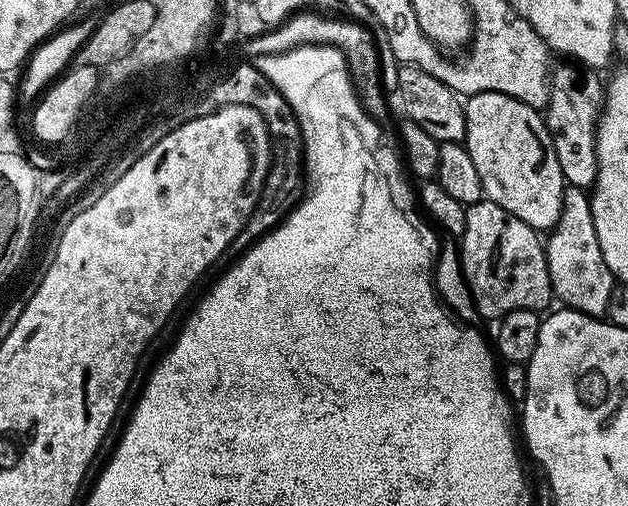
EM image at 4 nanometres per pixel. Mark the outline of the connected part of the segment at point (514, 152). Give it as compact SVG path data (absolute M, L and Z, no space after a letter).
M485 91L466 98L463 114L467 136L465 144L477 167L477 176L481 178L484 198L509 211L509 215L529 223L529 227L536 231L550 231L561 215L565 182L561 175L561 163L557 163L557 151L547 130L544 114L497 91Z

